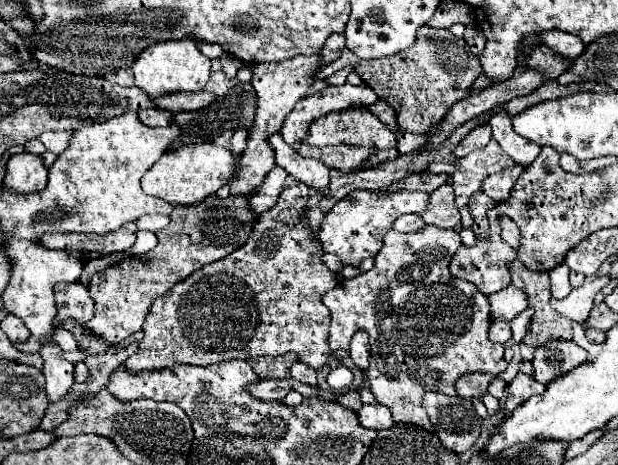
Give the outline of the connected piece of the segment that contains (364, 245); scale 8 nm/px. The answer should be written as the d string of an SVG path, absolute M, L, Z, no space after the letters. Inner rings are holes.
M357 189L353 191L351 195L343 197L331 211L327 211L327 217L323 219L323 227L319 231L319 241L323 245L323 251L327 253L335 253L339 255L339 259L345 263L345 265L359 265L363 259L367 257L375 257L383 245L383 237L385 233L391 229L391 223L399 217L399 215L405 215L405 213L417 213L423 209L423 205L427 205L427 193L421 193L421 191L393 191L391 195L389 193L383 193L383 191L369 191L369 189Z

